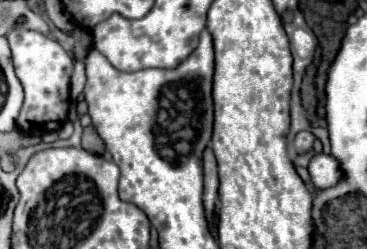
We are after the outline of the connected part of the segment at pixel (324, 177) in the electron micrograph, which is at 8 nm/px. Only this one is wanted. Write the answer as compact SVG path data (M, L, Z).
M314 155L310 165L308 165L308 173L310 173L310 183L316 189L326 189L338 183L338 179L342 177L340 169L338 169L338 161L330 155Z

